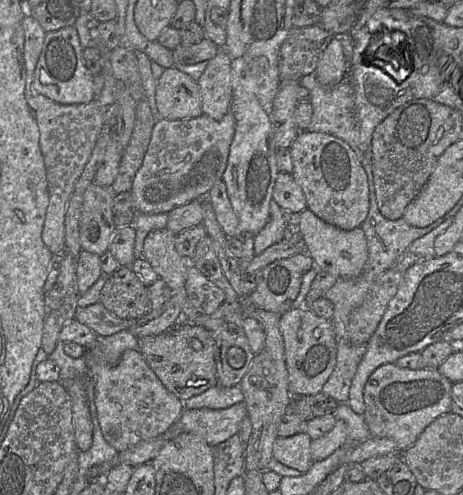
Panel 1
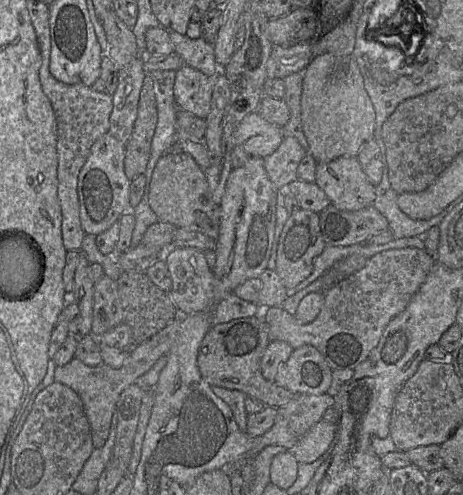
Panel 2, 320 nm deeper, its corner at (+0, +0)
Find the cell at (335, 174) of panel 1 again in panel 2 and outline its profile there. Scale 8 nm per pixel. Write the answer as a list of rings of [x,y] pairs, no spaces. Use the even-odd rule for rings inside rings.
[[[354,156],[317,163],[314,182],[340,210],[356,211],[372,205],[375,199],[375,186]]]

